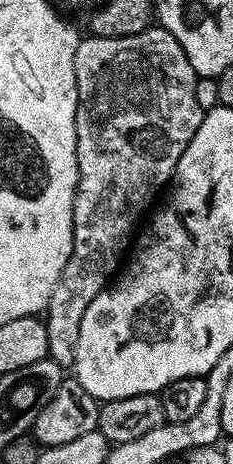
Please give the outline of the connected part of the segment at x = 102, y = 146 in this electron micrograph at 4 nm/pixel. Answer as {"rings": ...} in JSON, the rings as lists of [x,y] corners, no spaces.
{"rings":[[[150,27],[142,31],[141,34],[127,35],[125,38],[105,38],[92,35],[81,37],[79,47],[75,51],[75,83],[77,84],[77,118],[75,119],[75,135],[77,136],[77,194],[73,204],[73,246],[71,247],[71,259],[67,259],[67,267],[63,267],[63,275],[59,275],[59,283],[55,283],[55,291],[51,291],[49,305],[43,314],[43,320],[47,327],[48,360],[59,363],[62,367],[72,366],[75,359],[75,343],[79,343],[79,327],[83,323],[83,314],[87,311],[87,307],[91,307],[91,299],[95,299],[95,295],[103,292],[110,282],[114,280],[115,274],[118,272],[119,266],[130,248],[131,238],[134,236],[139,222],[146,216],[145,208],[152,203],[153,196],[161,188],[164,190],[170,184],[173,171],[176,169],[183,151],[187,151],[187,143],[191,143],[195,131],[199,131],[199,123],[201,122],[203,111],[199,107],[199,102],[195,99],[195,87],[198,80],[197,72],[191,67],[183,47],[179,47],[175,35],[171,35],[166,29]]]}

